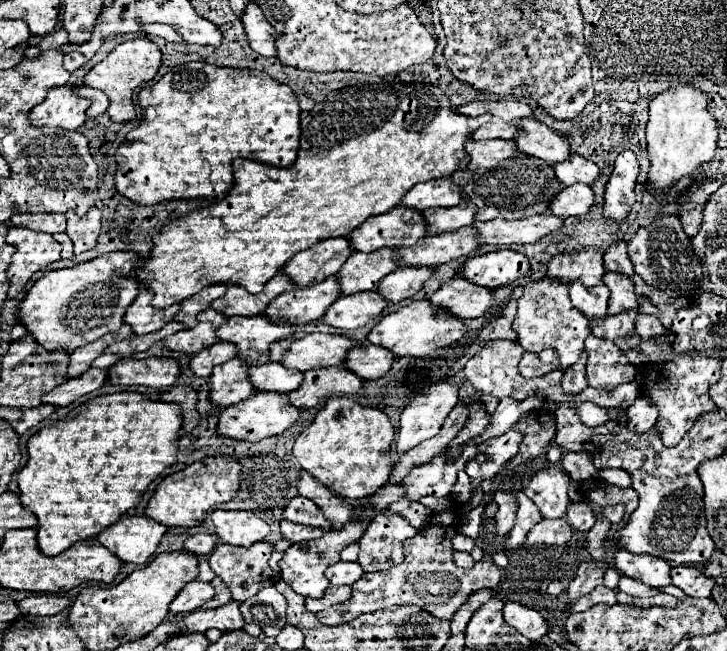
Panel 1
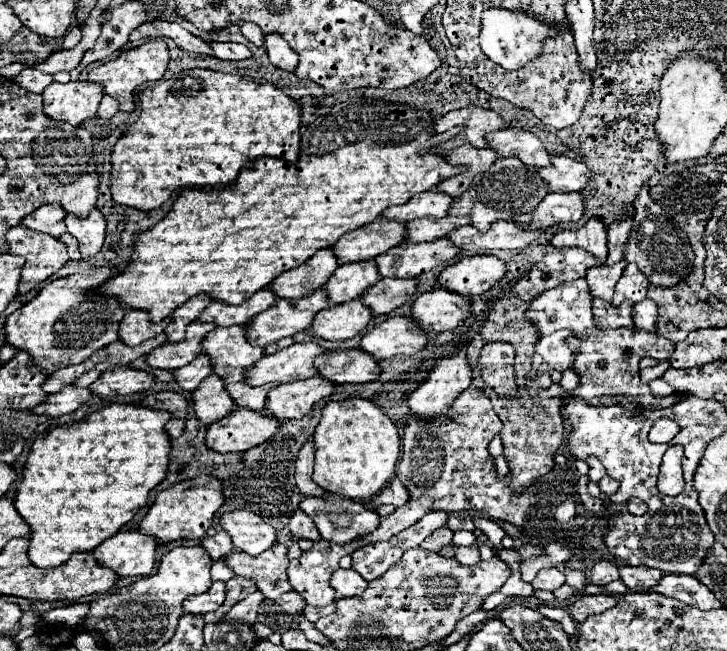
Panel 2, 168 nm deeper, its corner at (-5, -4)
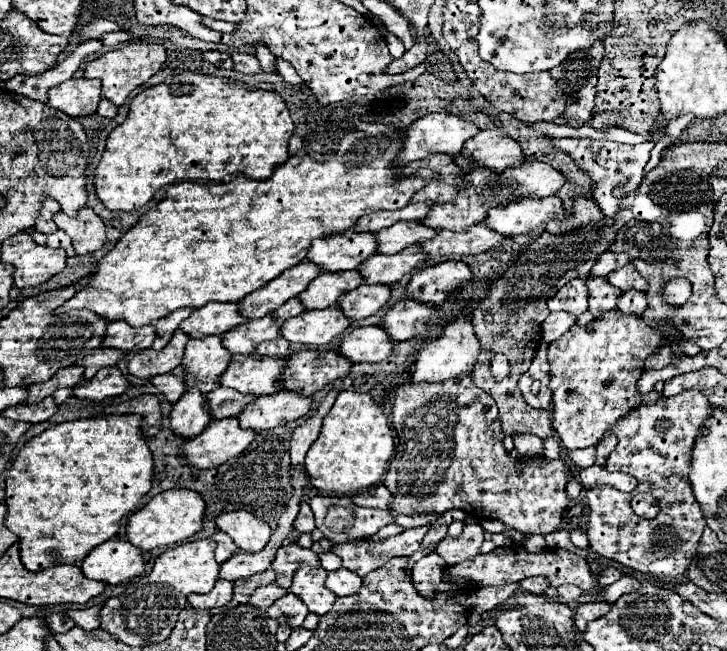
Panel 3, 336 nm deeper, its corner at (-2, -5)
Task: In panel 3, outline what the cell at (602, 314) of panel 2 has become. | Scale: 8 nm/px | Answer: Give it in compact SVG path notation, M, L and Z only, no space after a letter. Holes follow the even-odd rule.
M587 278L587 288L589 288L589 312L593 314L593 318L617 310L617 298L623 294L619 288L613 288L605 278Z

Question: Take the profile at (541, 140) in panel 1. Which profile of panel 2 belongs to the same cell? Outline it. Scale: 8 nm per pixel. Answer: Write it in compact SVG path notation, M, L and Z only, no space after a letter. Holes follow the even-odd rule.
M500 129L488 133L486 141L500 157L518 157L522 163L532 167L546 167L550 163L550 155L546 153L542 141L526 129Z

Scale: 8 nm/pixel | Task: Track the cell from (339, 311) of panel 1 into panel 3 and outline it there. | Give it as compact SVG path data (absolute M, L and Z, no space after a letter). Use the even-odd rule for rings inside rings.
M339 306L325 310L305 310L301 316L289 318L283 324L283 338L305 346L325 346L349 328L351 320Z

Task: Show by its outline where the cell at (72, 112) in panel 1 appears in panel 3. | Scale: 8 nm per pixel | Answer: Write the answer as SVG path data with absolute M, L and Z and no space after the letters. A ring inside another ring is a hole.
M71 78L51 88L45 104L55 110L61 110L71 118L77 118L93 114L97 110L99 100L101 100L101 80Z

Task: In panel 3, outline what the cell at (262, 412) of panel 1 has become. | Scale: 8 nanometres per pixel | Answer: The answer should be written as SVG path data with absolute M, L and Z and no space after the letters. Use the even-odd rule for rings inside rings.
M237 418L213 420L213 424L207 424L201 434L185 442L181 450L185 456L183 462L201 470L215 468L231 458L237 458L255 440L255 436L257 432L241 428Z

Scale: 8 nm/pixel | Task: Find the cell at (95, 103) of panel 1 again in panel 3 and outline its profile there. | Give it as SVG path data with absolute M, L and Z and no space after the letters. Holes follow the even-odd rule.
M101 98L99 108L97 108L97 114L103 116L103 118L115 118L117 116L117 106L113 102L109 102L107 98Z

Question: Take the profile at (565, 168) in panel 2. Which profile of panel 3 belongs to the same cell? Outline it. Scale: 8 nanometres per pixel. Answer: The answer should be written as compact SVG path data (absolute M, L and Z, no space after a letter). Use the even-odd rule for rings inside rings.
M527 160L521 168L509 168L503 172L505 178L517 180L521 196L527 198L547 198L559 192L559 188L567 182L565 174L545 162Z

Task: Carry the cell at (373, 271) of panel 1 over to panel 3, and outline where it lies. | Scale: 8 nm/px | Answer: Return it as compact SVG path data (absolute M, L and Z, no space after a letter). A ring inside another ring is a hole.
M359 270L321 272L317 280L313 280L305 292L301 292L299 300L307 310L323 310L323 308L335 306L341 294L355 290L363 282L365 278L361 276Z

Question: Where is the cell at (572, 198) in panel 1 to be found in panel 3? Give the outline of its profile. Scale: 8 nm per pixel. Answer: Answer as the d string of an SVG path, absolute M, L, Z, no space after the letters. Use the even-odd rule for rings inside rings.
M559 196L547 198L519 198L515 204L505 208L489 208L489 216L485 224L499 234L515 236L527 234L541 224L549 224L551 220L563 220L565 208Z

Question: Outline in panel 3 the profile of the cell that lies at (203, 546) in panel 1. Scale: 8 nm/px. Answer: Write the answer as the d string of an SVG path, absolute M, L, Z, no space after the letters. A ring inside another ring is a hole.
M215 532L211 538L213 538L215 544L217 544L217 548L215 548L215 560L217 560L219 564L225 562L225 560L229 560L229 558L237 552L235 542L233 542L225 532Z

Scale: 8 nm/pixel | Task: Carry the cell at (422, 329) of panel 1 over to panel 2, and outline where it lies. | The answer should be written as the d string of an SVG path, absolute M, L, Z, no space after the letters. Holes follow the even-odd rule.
M390 317L364 333L360 349L374 355L374 359L414 355L424 349L426 337L428 335L410 317Z

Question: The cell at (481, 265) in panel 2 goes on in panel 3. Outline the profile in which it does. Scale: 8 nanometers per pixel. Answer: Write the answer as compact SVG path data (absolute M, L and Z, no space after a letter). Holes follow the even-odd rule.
M441 262L417 272L407 284L407 296L427 304L441 304L449 294L457 292L473 278L471 266L465 262Z

